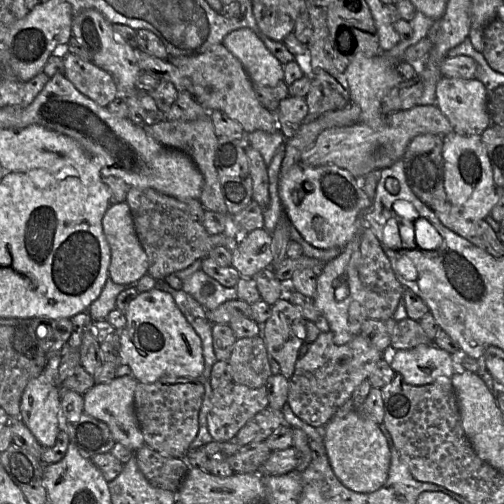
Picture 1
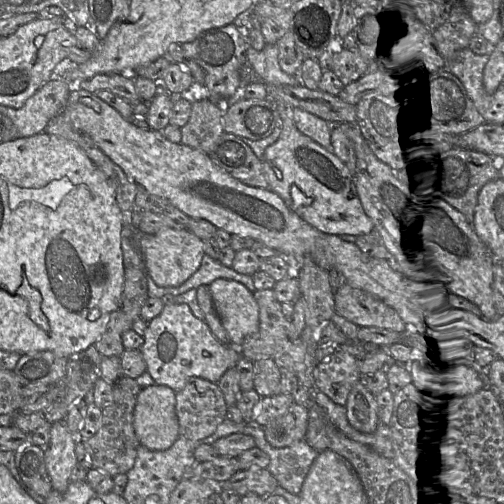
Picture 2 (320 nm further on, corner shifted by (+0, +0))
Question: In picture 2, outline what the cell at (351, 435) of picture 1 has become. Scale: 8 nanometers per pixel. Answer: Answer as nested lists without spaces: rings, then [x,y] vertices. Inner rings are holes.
[[[361,381],[351,389],[345,408],[350,425],[362,433],[373,433],[380,423],[376,398]]]

